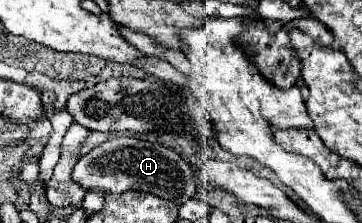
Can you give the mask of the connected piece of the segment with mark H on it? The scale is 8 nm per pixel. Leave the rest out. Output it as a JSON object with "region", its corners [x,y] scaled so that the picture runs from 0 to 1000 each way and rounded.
{"region":[[[312,614],[285,650],[251,668],[207,731],[196,803],[240,857],[279,857],[285,874],[334,857],[406,857],[434,883],[506,910],[539,865],[539,794],[528,749],[478,677],[434,641],[406,641],[378,614]]]}

